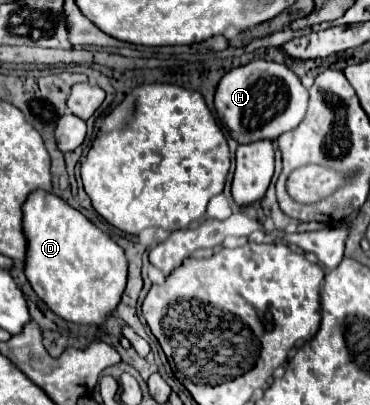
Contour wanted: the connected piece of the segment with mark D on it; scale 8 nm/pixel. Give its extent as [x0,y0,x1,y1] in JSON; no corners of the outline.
[21,190,127,326]

